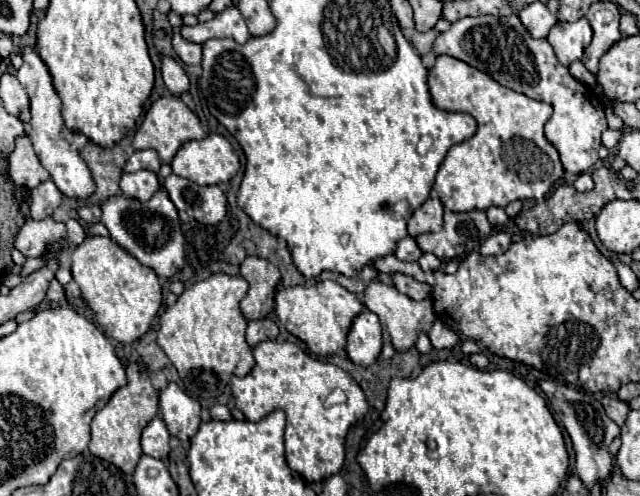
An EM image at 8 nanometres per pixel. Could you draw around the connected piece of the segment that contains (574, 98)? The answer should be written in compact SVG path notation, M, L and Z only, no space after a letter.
M476 16L462 18L450 26L450 30L442 32L434 46L434 54L454 56L484 74L492 76L498 84L526 94L528 98L548 102L554 108L552 118L544 126L544 134L548 142L558 150L560 162L566 172L582 174L588 172L598 162L598 150L602 146L600 136L608 128L604 104L600 104L598 96L592 88L578 82L568 68L564 68L548 44L548 40L534 40L528 30L522 26L518 16Z

